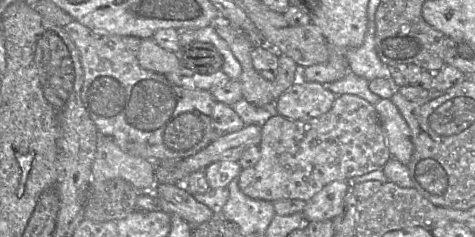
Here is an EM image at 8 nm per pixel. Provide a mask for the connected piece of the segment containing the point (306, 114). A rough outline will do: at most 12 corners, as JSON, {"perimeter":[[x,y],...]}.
{"perimeter":[[304,79],[275,102],[279,115],[309,119],[327,113],[337,95]]}

